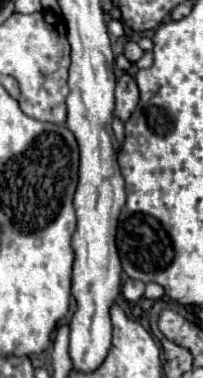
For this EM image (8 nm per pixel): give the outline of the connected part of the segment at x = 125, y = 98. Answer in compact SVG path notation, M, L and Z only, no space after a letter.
M128 72L122 74L122 78L116 82L116 108L114 114L126 122L126 118L130 118L130 114L134 112L136 104L138 104L138 84L134 80L134 76L130 76Z

